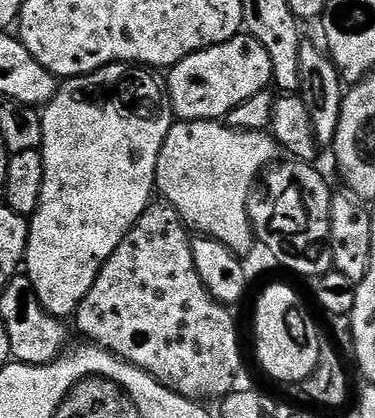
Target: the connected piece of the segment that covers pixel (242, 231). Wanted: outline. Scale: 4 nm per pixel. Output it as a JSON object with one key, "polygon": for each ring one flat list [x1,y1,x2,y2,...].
{"polygon":[[179,120,172,123,169,134,161,146,161,154,157,158,157,170,155,171,155,187,158,195,163,195,160,197,177,210,177,214,183,219,183,223,187,225,192,233,213,238,227,246,229,250,235,252,236,256,243,258,256,243,255,233,251,231,251,220,247,217,247,199,251,197,252,191,260,177,276,163,277,157,275,157,275,152,277,153,277,145,266,131,239,132,236,128,229,128,226,123,218,120]]}

